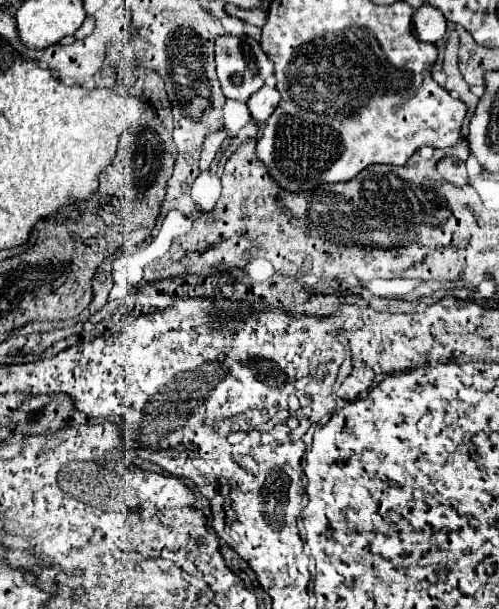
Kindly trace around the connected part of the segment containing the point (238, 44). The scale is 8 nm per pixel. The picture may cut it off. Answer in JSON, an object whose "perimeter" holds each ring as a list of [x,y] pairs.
{"perimeter":[[[221,35],[215,41],[215,63],[217,63],[217,77],[223,95],[227,99],[237,99],[237,101],[247,101],[249,95],[259,91],[265,79],[273,73],[273,63],[269,63],[267,55],[263,55],[261,51],[261,45],[251,37]]]}

